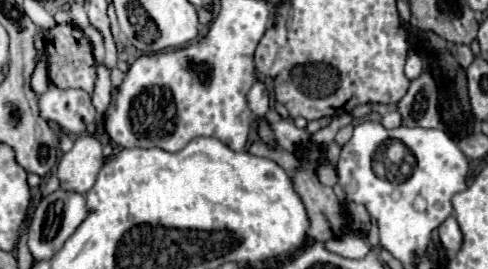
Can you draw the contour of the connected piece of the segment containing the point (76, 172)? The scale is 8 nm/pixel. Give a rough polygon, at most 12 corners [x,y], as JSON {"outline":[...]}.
{"outline":[[88,134],[60,158],[60,190],[86,194],[104,156]]}

